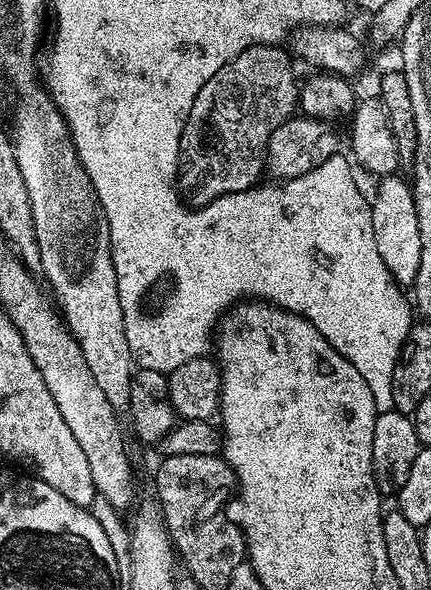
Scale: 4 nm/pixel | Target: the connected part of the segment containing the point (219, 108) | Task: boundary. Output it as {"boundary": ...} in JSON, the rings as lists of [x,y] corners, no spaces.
{"boundary":[[[266,43],[246,47],[237,53],[237,57],[217,69],[205,85],[201,85],[201,93],[197,93],[193,109],[189,109],[179,146],[178,182],[184,188],[195,187],[191,191],[190,206],[204,207],[209,201],[229,193],[248,191],[260,182],[259,174],[262,176],[265,171],[269,137],[273,137],[275,130],[296,114],[299,101],[300,84],[295,83],[295,75],[291,72],[292,56],[286,51],[287,56],[283,49],[282,46]]]}

